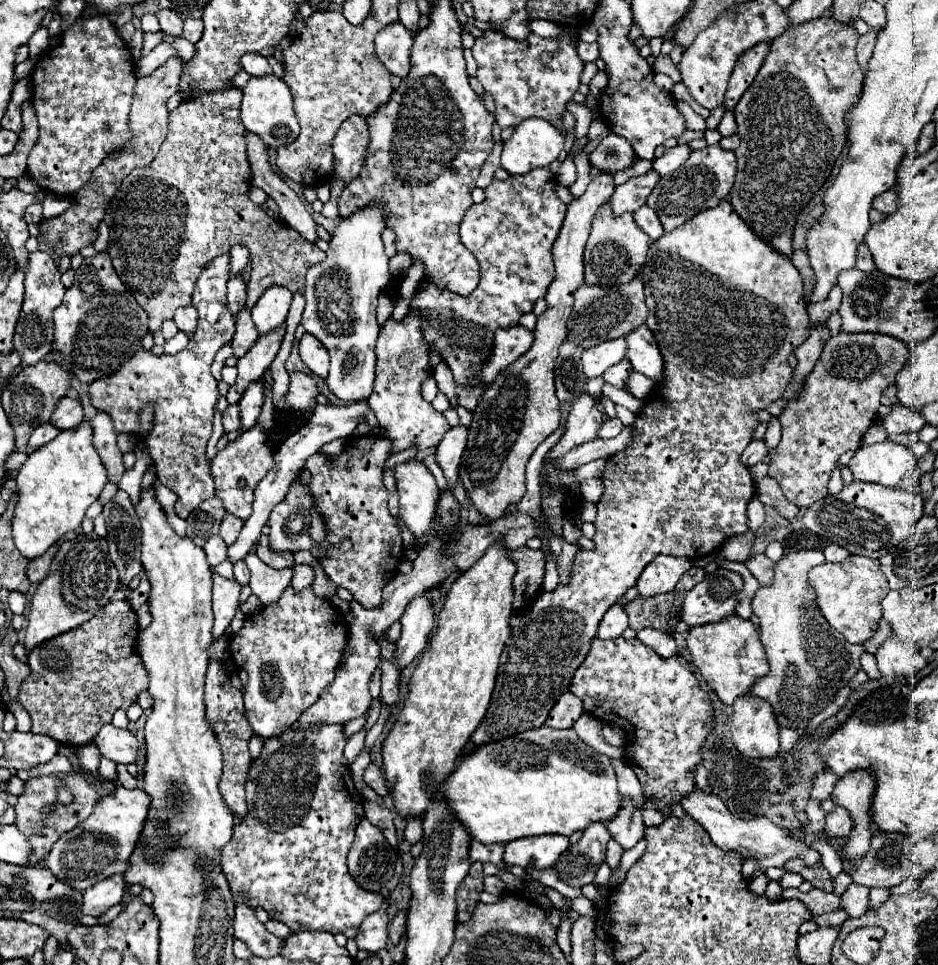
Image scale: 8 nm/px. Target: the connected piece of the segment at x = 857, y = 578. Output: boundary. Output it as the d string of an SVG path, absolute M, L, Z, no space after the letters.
M849 555L849 559L845 559L843 563L823 563L823 565L815 567L813 571L809 571L809 585L817 589L817 603L819 603L819 609L823 611L825 619L831 623L831 627L835 627L839 633L843 633L849 643L863 643L875 635L875 631L879 627L879 619L881 619L881 601L889 593L889 583L887 583L883 571L879 569L879 561L875 561L871 557Z

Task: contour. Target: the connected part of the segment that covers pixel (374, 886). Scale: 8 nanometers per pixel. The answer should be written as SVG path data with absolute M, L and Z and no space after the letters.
M367 819L355 829L355 841L351 845L347 863L349 873L365 891L381 893L395 873L397 851L391 849L383 833Z

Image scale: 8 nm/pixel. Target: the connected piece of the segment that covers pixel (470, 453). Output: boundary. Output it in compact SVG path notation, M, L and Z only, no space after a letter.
M601 171L591 179L581 197L573 197L573 201L567 203L563 227L551 249L555 261L555 279L545 295L547 309L537 319L537 327L533 331L535 341L527 353L523 353L515 363L505 367L495 377L473 411L475 421L469 425L469 441L461 457L459 479L475 507L491 521L501 517L509 503L515 503L525 495L525 465L539 443L561 423L559 399L555 397L553 383L555 359L559 345L567 335L567 317L573 309L573 293L583 285L583 249L589 239L591 221L597 209L611 199L615 187L613 173Z

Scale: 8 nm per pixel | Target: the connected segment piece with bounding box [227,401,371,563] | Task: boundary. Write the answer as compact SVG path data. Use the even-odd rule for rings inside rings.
M359 401L359 403L349 403L349 405L341 405L341 407L335 407L335 405L319 405L315 407L313 415L309 417L309 421L295 433L291 433L287 437L287 443L283 443L283 447L279 447L279 451L275 453L275 467L257 483L255 487L255 503L253 503L253 513L251 517L245 521L245 529L239 533L237 541L227 549L227 557L231 563L237 563L241 559L245 559L245 555L253 549L253 545L257 543L259 535L261 535L261 529L263 525L267 523L269 519L269 513L271 509L285 499L291 483L299 477L301 469L305 467L305 461L315 455L325 443L333 441L333 439L339 439L339 437L347 437L353 433L353 429L365 419L365 413L369 411L369 403L367 401Z

